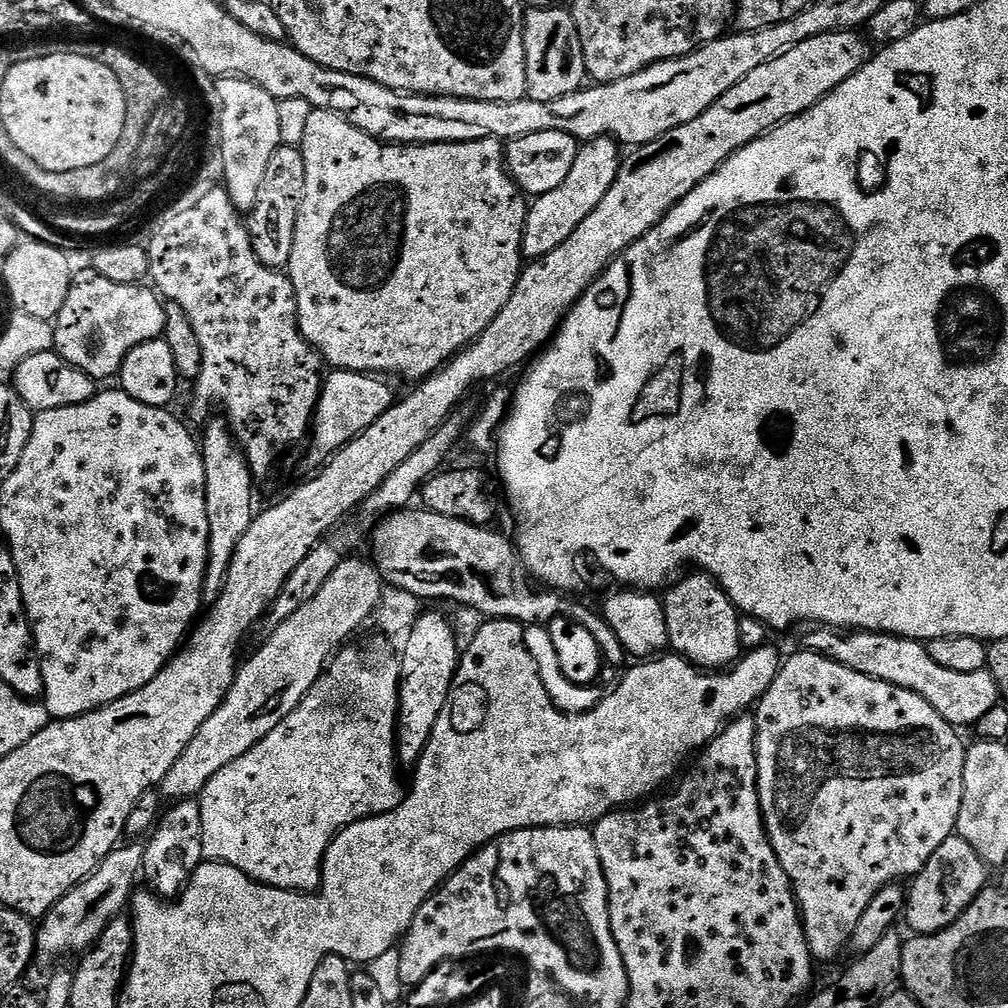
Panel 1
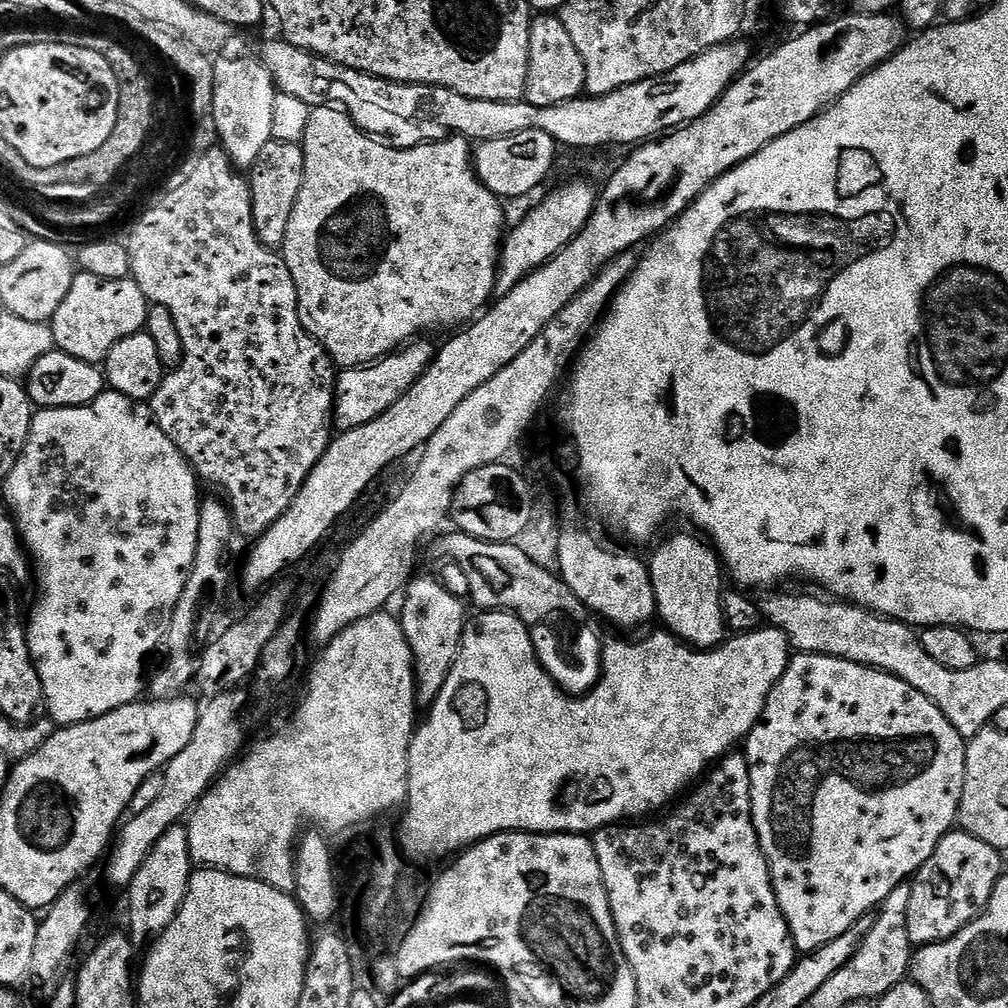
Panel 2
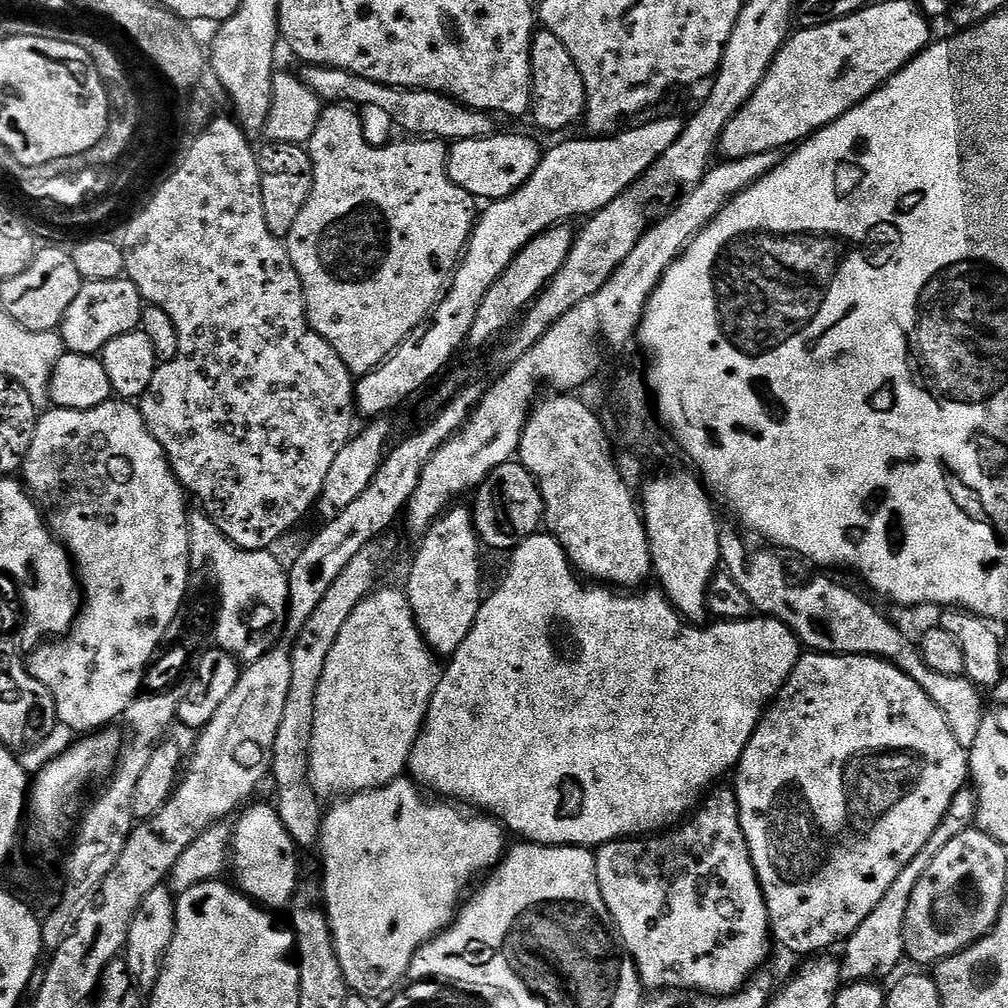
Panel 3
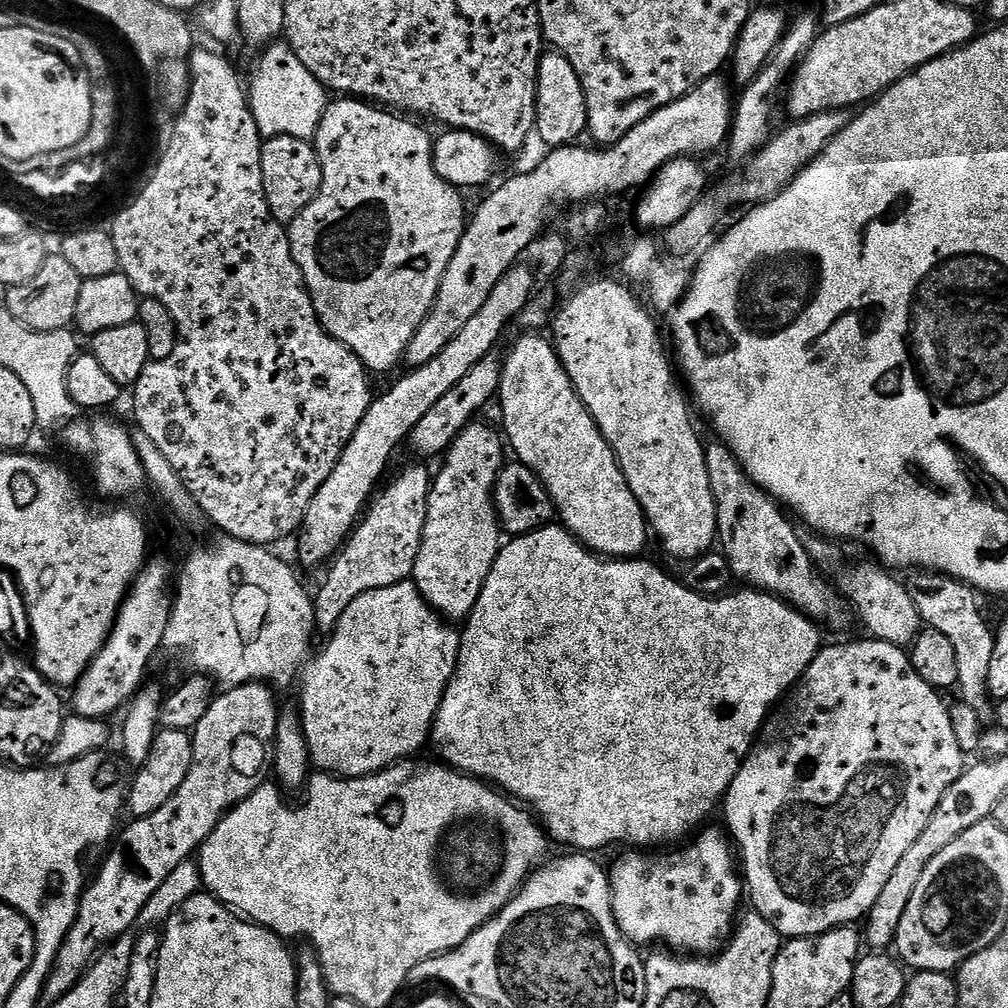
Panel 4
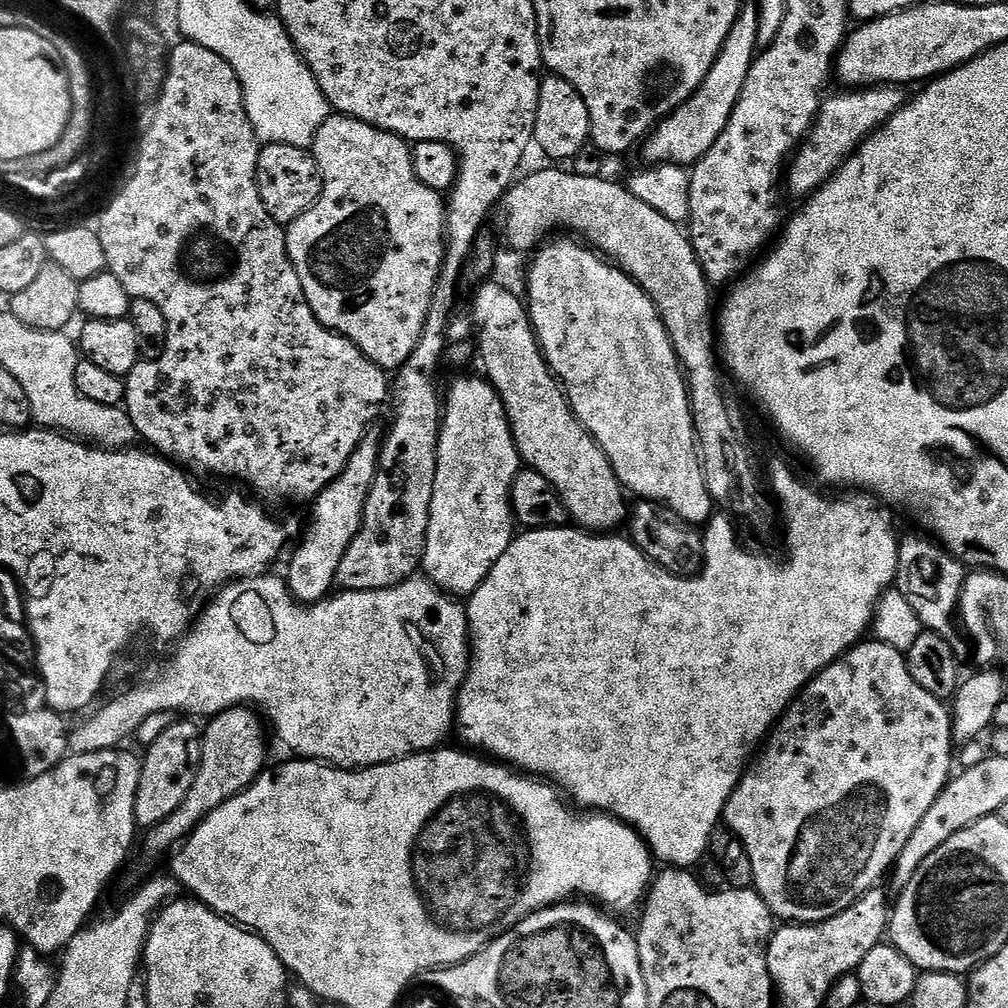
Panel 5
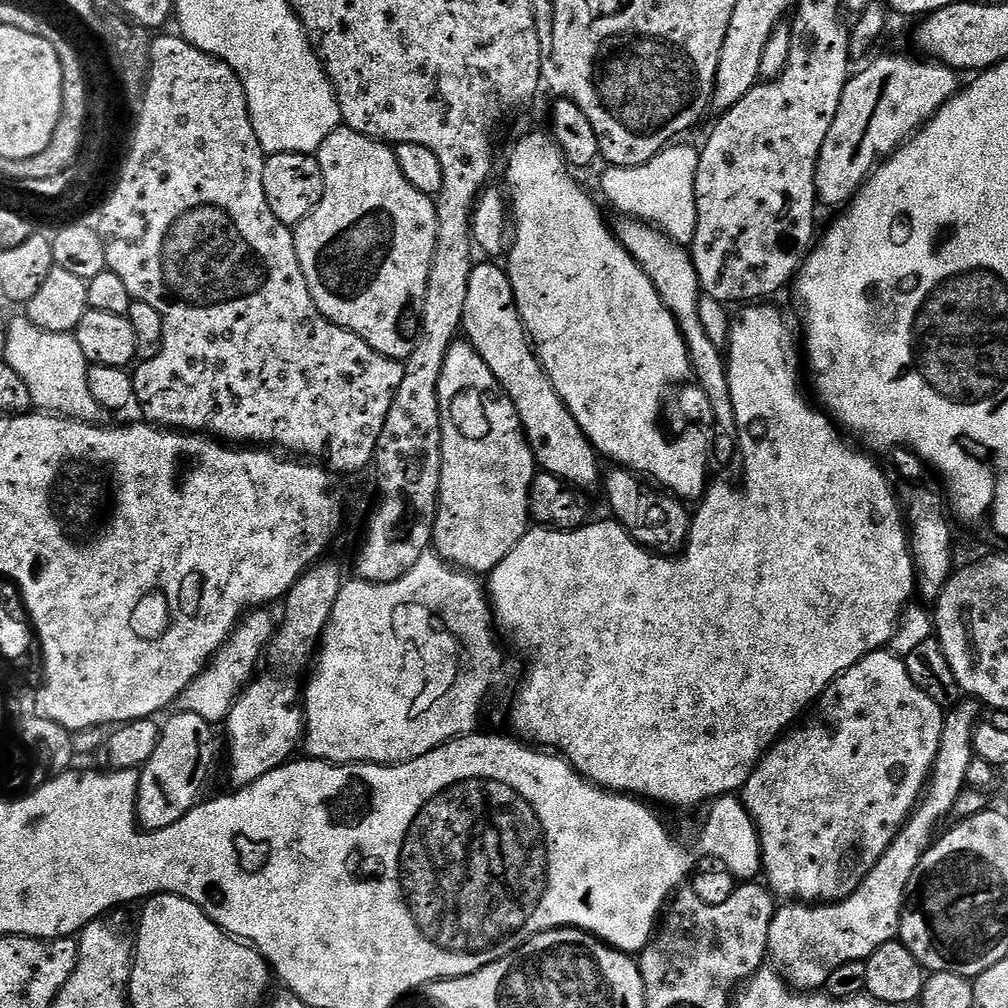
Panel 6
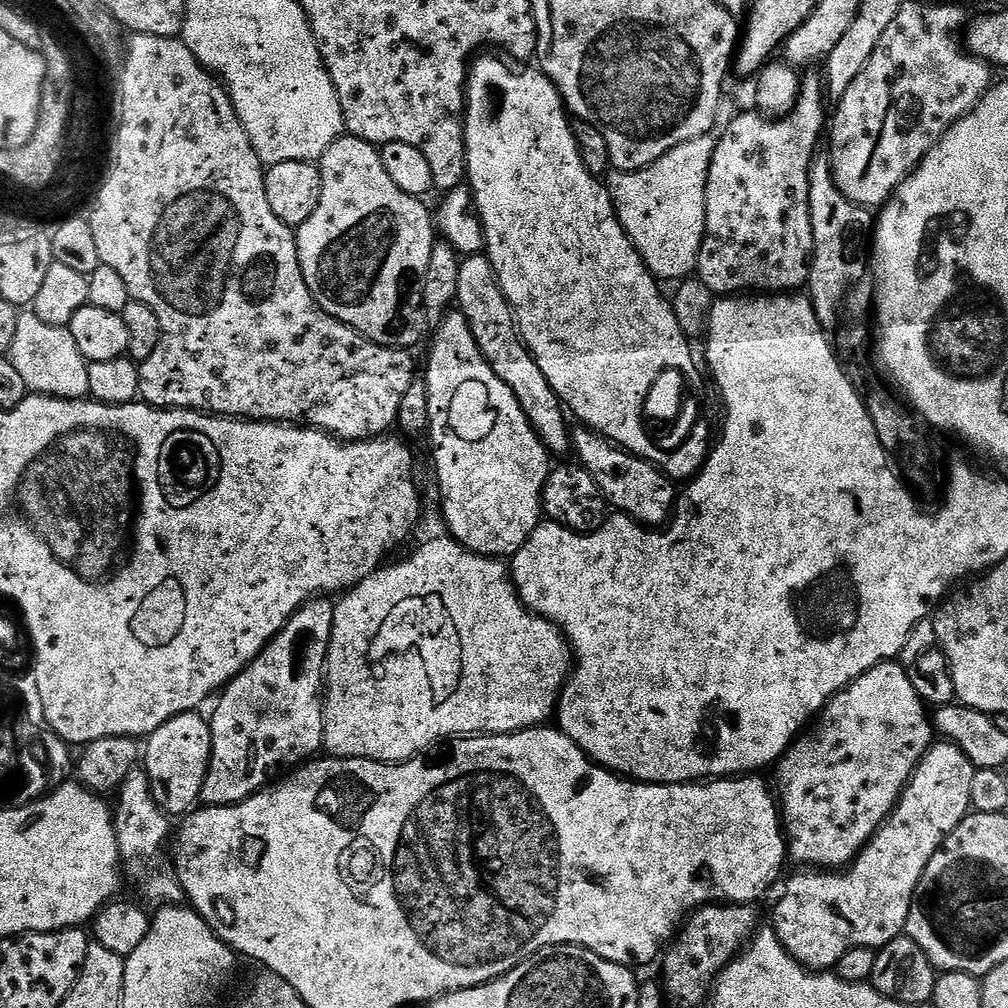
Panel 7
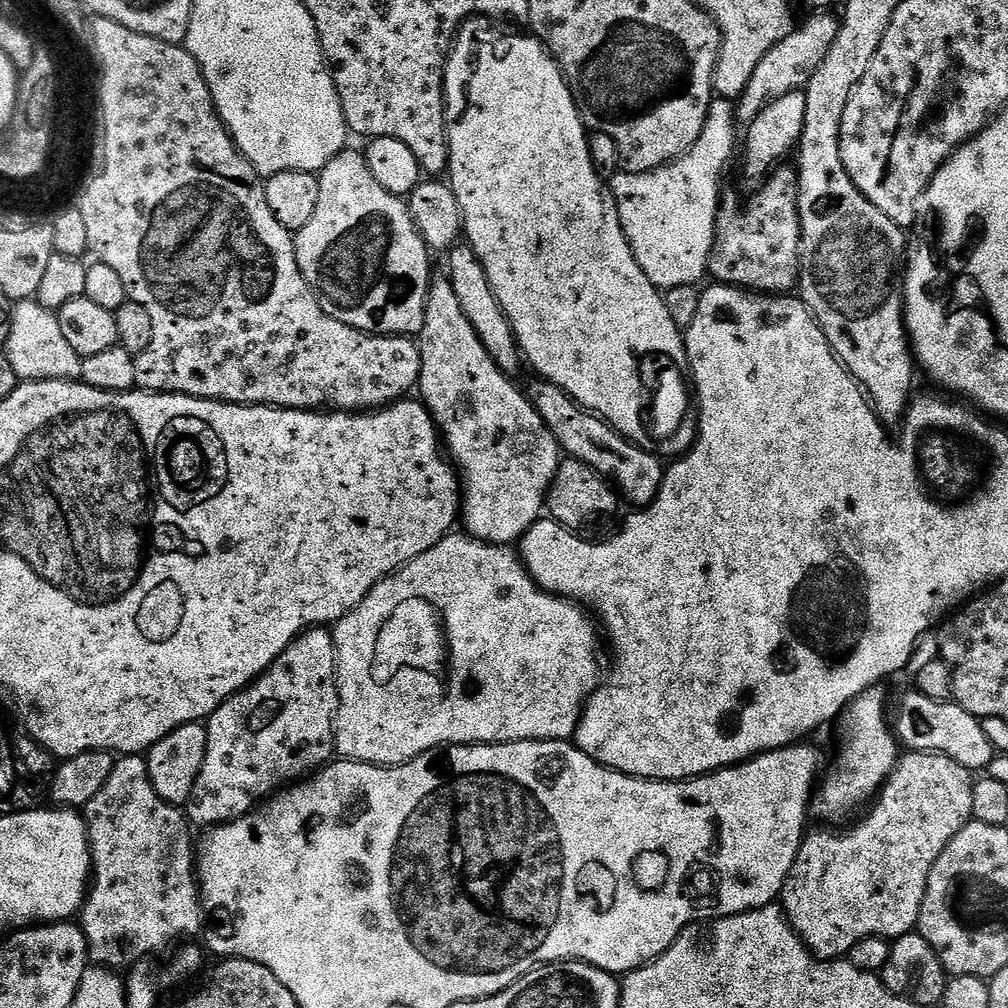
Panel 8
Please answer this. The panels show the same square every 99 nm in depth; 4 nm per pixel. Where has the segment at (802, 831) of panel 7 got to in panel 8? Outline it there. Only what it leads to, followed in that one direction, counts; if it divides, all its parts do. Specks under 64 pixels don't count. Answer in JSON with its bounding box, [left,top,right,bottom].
[810,687,902,826]

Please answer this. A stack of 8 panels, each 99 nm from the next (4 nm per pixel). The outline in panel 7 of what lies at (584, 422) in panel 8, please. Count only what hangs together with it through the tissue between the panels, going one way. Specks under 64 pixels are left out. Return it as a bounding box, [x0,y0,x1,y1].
[572,426,678,526]

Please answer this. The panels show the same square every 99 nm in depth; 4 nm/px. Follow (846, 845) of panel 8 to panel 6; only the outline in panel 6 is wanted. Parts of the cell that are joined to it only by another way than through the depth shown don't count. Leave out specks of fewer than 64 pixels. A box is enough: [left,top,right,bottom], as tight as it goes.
[768,698,982,989]

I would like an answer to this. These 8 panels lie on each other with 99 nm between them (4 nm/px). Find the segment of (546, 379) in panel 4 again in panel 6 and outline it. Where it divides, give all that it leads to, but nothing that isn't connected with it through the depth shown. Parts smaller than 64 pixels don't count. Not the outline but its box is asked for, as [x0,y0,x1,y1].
[463,263,601,489]

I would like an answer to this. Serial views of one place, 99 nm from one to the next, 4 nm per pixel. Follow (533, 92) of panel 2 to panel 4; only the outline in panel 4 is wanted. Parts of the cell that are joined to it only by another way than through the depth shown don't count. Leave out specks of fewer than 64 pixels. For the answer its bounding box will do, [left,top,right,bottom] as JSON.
[535,50,588,149]

